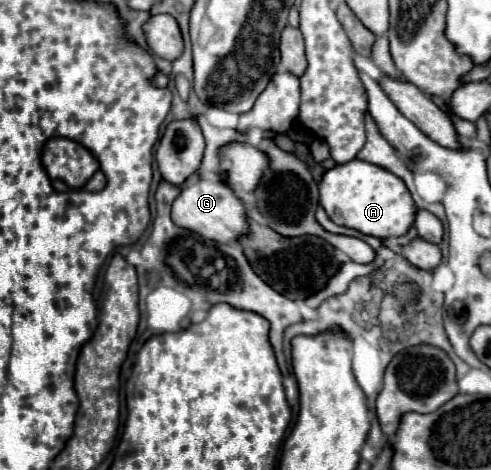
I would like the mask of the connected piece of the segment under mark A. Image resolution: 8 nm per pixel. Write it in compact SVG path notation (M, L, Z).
M350 160L328 170L320 182L320 204L332 222L376 238L404 236L416 218L416 204L404 180L364 160Z

